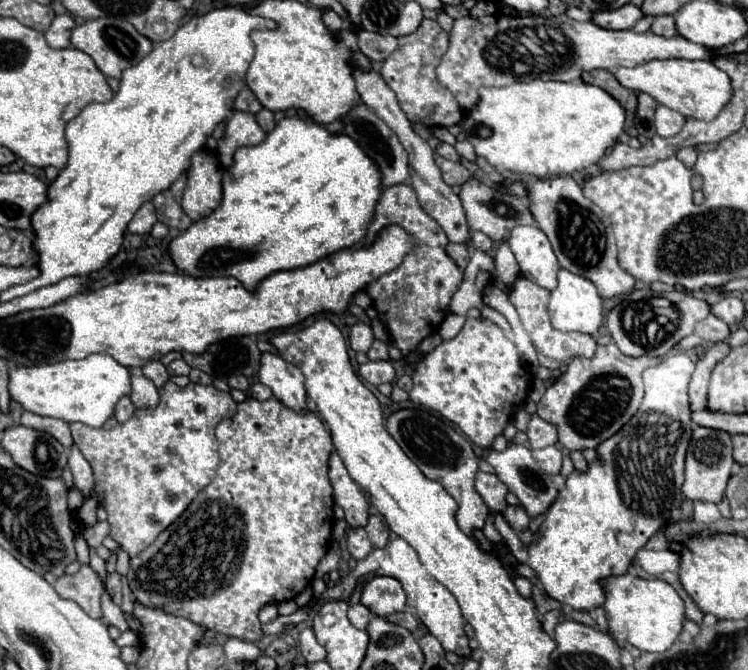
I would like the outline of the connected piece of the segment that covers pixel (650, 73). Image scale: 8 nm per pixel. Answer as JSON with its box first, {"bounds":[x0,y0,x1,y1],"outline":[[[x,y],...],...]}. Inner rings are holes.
{"bounds":[614,58,732,120],"outline":[[[668,58],[668,60],[650,60],[646,64],[640,64],[636,68],[624,68],[620,66],[614,72],[616,80],[634,92],[646,92],[650,94],[658,104],[668,106],[676,112],[680,112],[686,118],[698,118],[698,120],[712,120],[718,116],[722,106],[730,100],[732,88],[730,78],[726,72],[718,70],[708,60],[684,60],[684,58]]]}

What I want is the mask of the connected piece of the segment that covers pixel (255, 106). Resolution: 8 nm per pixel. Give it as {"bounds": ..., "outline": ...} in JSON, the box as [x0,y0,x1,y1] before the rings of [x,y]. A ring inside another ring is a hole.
{"bounds":[234,88,262,114],"outline":[[[242,88],[236,96],[236,102],[234,102],[234,110],[240,110],[240,112],[250,112],[250,114],[256,114],[262,110],[260,102],[254,98],[254,94],[248,90],[248,88]]]}

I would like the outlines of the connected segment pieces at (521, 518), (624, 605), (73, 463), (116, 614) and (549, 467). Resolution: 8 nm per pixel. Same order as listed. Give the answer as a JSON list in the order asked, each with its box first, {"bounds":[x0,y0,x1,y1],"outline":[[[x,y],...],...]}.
[{"bounds":[504,506,530,532],"outline":[[[508,506],[504,510],[504,518],[506,518],[506,522],[510,524],[510,528],[514,532],[526,530],[528,528],[528,522],[530,522],[530,516],[526,514],[526,510],[522,506]]]},{"bounds":[600,576,686,652],"outline":[[[608,576],[600,580],[606,602],[606,618],[612,632],[626,630],[628,642],[638,650],[646,652],[664,652],[668,650],[682,630],[682,622],[686,622],[685,604],[676,594],[676,590],[660,580],[660,578],[640,578],[640,576]]]},{"bounds":[68,446,94,500],"outline":[[[72,446],[68,454],[70,454],[68,456],[68,466],[70,466],[72,476],[74,476],[74,488],[78,492],[82,492],[84,500],[88,500],[90,494],[92,494],[92,488],[94,488],[92,468],[90,468],[90,464],[86,462],[86,458],[80,454],[80,450],[76,446]]]},{"bounds":[102,596,130,632],"outline":[[[108,596],[102,598],[102,622],[106,626],[116,626],[120,632],[130,630],[128,624],[126,624],[126,620],[124,620],[124,614],[122,614],[120,606],[114,606]]]},{"bounds":[532,446,562,474],"outline":[[[548,446],[542,450],[532,450],[534,458],[538,460],[538,464],[542,466],[544,472],[548,474],[560,474],[562,468],[562,452],[556,446]]]}]

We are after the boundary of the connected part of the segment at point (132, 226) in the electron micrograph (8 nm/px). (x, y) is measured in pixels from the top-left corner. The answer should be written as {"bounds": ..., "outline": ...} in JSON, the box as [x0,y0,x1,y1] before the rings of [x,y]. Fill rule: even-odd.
{"bounds":[128,202,156,234],"outline":[[[144,202],[138,212],[134,214],[132,222],[128,224],[128,230],[132,234],[144,234],[144,232],[150,232],[152,226],[156,222],[156,212],[154,212],[154,204],[152,202]]]}

